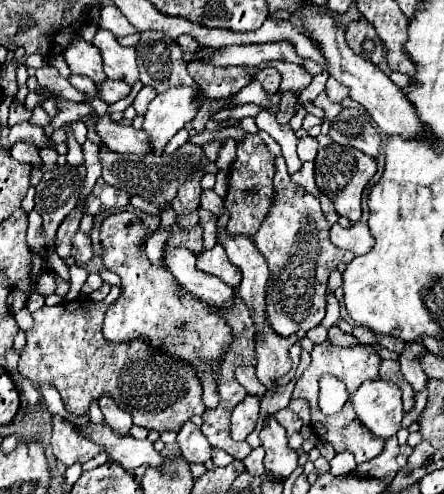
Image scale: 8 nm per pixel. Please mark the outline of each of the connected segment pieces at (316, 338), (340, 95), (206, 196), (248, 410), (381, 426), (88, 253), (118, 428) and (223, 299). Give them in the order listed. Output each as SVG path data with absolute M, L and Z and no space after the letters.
M317 324L315 328L311 328L307 332L307 338L313 342L313 344L321 344L323 340L327 340L328 329L323 326L323 324Z
M329 78L329 80L327 80L327 88L325 88L325 92L327 92L329 100L331 100L331 102L337 102L337 104L341 104L341 102L349 96L347 88L345 88L343 84L339 84L335 78Z
M203 190L201 194L201 208L209 210L217 218L223 214L223 198L219 198L213 190Z
M245 396L243 402L237 404L237 408L233 408L231 412L231 438L233 440L245 440L257 424L257 416L259 416L259 398L257 396Z
M367 380L355 394L353 404L359 420L381 438L391 438L401 424L401 390L385 380Z
M77 232L73 236L73 254L71 256L77 262L81 262L81 264L91 262L91 258L93 258L93 246L91 246L91 240L83 232Z
M103 396L99 400L99 408L103 410L105 422L111 426L113 432L119 432L119 436L129 436L133 422L131 422L131 416L127 416L127 412L119 410L117 404L109 396Z
M165 246L165 262L175 280L185 286L193 296L203 302L217 306L233 304L233 288L215 276L209 276L195 268L195 254L189 248L169 248Z

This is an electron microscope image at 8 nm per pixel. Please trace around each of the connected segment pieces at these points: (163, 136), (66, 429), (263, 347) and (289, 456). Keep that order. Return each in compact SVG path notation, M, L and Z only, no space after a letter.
M171 88L157 94L147 112L143 130L151 138L151 152L163 154L167 142L197 114L193 88Z
M59 414L51 416L51 426L53 426L53 436L51 436L53 454L65 466L71 466L75 462L83 464L83 462L95 458L97 454L105 452L103 446L91 444L91 440L87 440L87 436L83 436L83 432L77 432L77 428Z
M267 320L267 328L263 328L263 332L255 334L255 358L257 358L257 376L259 380L267 386L267 392L273 392L275 386L275 378L283 376L289 368L291 368L291 360L289 360L289 346L293 342L297 342L297 336L287 336L287 340L283 340L283 336L275 336L275 332L271 332L271 324Z
M273 414L265 418L259 438L267 452L265 470L275 478L287 478L297 468L297 452L287 446L285 428L275 420Z

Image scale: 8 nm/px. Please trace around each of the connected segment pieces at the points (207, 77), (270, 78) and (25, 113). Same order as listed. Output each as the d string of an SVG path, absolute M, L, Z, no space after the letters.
M189 62L187 66L191 78L203 88L203 94L207 98L229 98L235 94L235 90L243 88L257 70L243 68L243 66L231 66L231 68L215 68L211 64L203 62Z
M263 68L263 70L259 70L259 72L257 72L257 78L261 80L261 84L263 84L265 92L273 94L273 92L277 92L277 90L279 90L281 76L279 76L279 72L277 72L275 68Z
M13 102L11 108L9 108L9 126L15 126L19 122L25 122L31 118L31 112L23 108L23 104L19 102Z

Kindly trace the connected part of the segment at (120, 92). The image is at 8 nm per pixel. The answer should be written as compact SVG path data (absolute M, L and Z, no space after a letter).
M103 80L99 86L97 86L97 96L107 102L107 104L113 104L121 98L125 98L127 94L131 92L131 86L129 84L123 84L123 82L113 82L113 80Z

